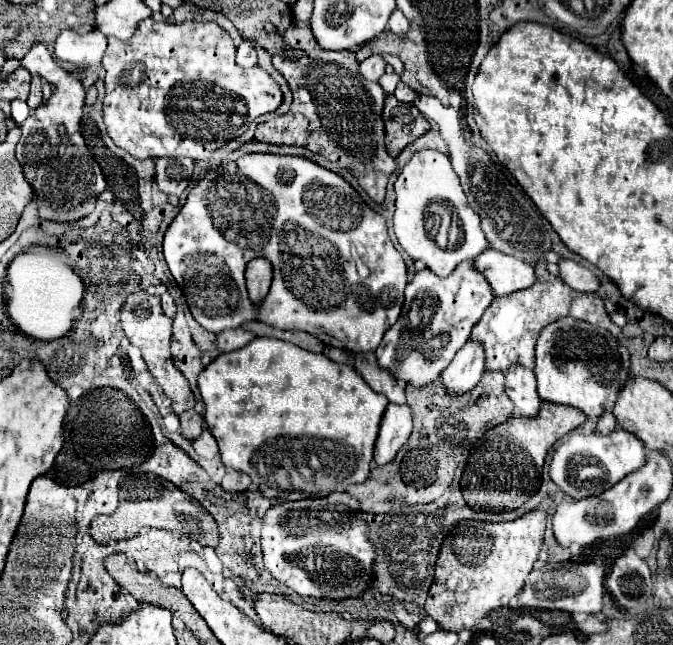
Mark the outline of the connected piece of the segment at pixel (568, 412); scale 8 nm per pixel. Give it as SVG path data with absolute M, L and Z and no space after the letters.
M542 405L536 417L510 417L506 423L488 429L470 451L468 463L464 467L460 487L464 491L464 501L472 509L490 511L510 511L512 497L530 497L540 487L542 465L548 449L568 431L576 429L586 421L580 409L568 409L568 405Z

